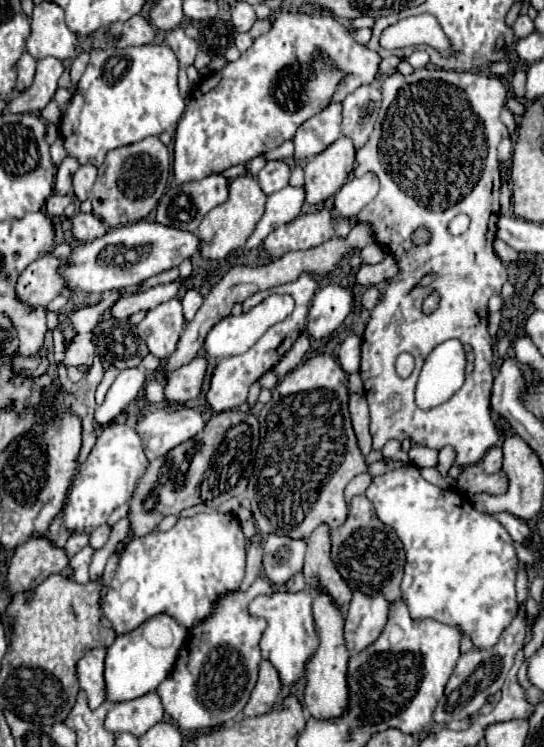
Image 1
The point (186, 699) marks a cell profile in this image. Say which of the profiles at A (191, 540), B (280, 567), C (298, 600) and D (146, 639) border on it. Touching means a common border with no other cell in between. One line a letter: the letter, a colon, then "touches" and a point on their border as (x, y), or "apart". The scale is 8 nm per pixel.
A: touches (213, 607)
B: touches (268, 579)
C: touches (260, 616)
D: touches (174, 662)

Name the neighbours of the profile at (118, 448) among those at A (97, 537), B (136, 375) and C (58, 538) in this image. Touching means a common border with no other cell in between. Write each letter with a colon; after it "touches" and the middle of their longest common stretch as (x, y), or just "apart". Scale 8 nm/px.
A: touches (98, 526)
B: touches (109, 423)
C: touches (64, 523)

